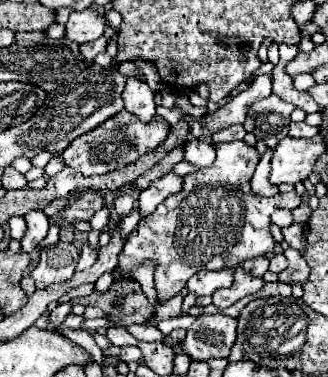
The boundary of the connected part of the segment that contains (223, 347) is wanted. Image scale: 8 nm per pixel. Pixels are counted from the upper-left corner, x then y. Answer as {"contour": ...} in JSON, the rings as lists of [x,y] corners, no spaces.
{"contour":[[[221,313],[199,315],[195,323],[189,327],[183,343],[175,345],[175,353],[189,355],[191,361],[209,361],[215,357],[227,357],[233,343],[237,319],[225,317]]]}

